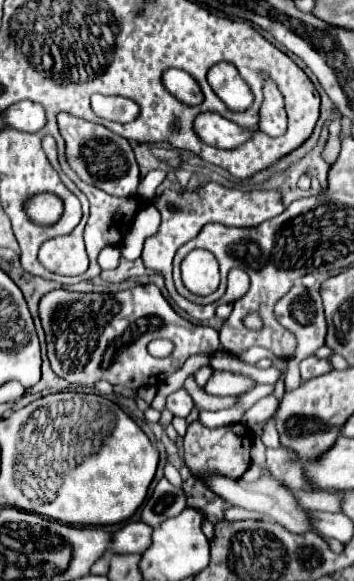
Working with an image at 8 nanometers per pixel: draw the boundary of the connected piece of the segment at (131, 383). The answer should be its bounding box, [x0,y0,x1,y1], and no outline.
[39,287,223,389]

